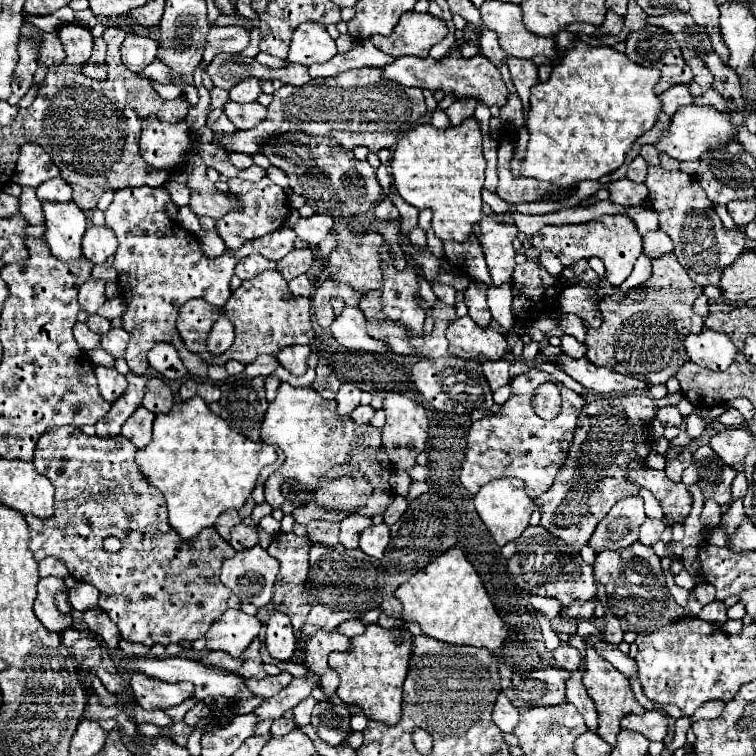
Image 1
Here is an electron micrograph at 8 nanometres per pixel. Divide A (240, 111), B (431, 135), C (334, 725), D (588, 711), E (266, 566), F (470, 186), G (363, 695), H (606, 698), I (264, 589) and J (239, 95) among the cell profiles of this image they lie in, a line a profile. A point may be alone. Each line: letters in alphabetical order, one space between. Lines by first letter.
A
B F
C
D
E I
G
H
J

